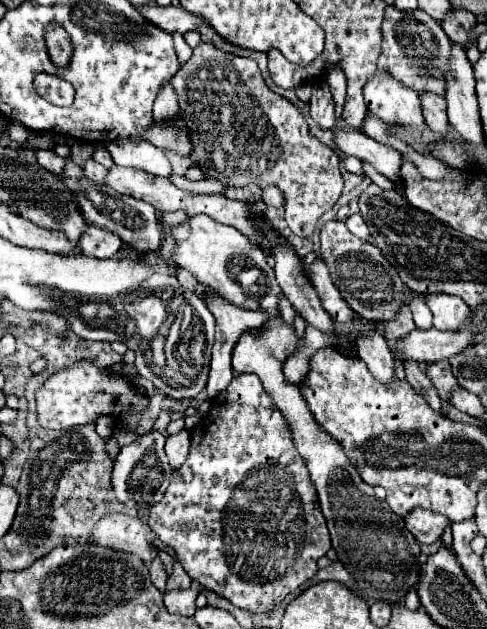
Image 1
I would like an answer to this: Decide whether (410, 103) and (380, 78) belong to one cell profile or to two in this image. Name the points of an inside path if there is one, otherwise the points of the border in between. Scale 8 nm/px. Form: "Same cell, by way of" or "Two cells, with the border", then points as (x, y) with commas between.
Same cell, by way of (395, 90)

